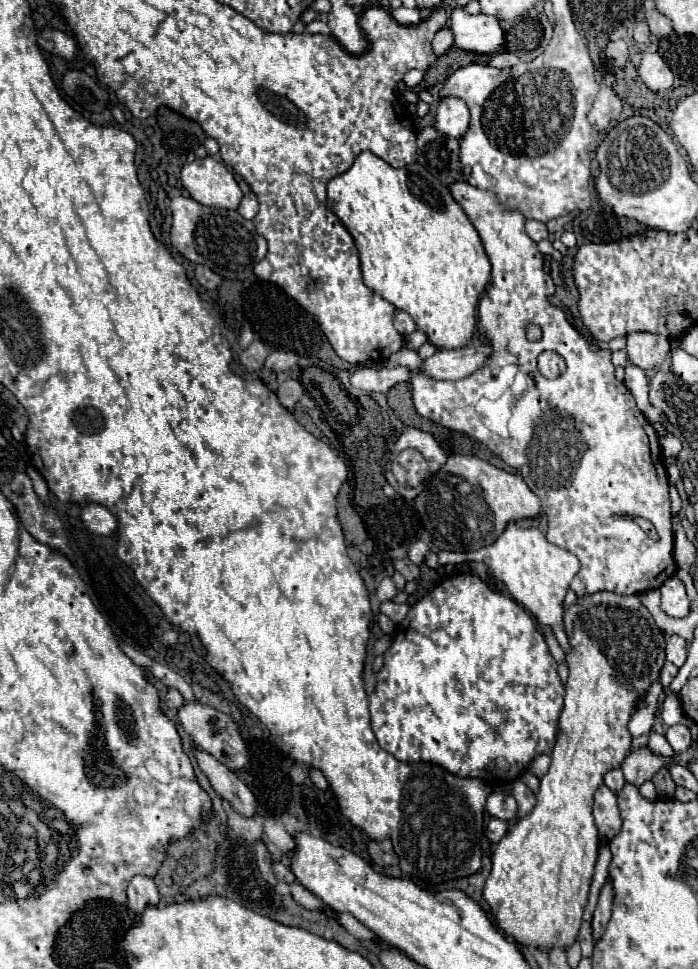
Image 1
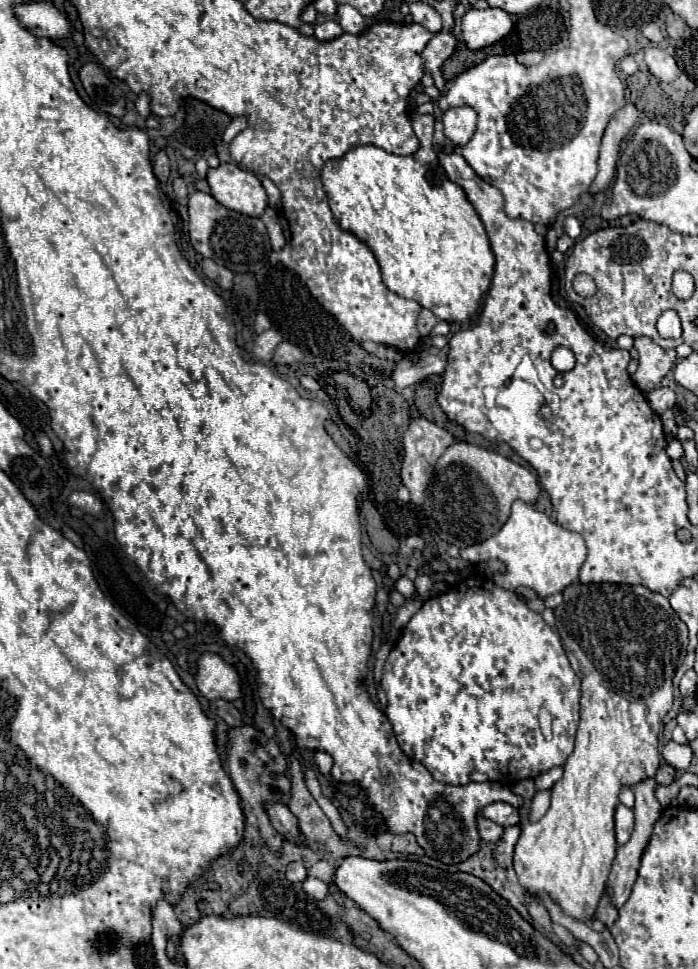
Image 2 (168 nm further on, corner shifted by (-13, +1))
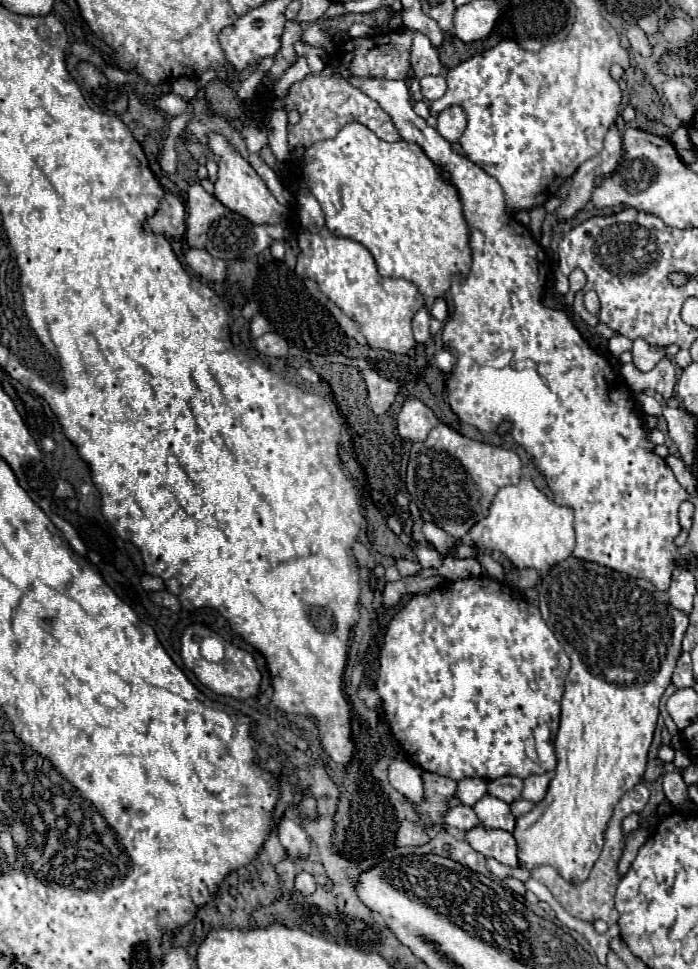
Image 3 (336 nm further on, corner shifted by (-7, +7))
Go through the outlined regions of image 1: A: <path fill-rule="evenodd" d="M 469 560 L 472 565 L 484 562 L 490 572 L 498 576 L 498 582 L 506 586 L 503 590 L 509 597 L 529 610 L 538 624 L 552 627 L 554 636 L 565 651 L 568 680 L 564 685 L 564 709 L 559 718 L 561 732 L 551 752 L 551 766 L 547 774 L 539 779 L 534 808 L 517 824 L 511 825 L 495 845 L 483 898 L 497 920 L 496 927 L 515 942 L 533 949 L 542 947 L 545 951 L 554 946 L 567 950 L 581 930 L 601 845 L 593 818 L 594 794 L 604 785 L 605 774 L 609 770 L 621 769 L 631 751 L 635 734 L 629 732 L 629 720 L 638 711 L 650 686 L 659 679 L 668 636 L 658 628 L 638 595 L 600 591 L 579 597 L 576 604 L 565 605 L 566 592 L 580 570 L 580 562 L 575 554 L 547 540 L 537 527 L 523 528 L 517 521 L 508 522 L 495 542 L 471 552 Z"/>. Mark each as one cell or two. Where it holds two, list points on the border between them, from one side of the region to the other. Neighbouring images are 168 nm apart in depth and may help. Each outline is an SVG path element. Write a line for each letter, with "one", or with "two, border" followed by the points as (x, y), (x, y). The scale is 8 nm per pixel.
A: two, border (565, 605), (562, 613), (562, 631), (569, 645), (569, 649), (565, 652)

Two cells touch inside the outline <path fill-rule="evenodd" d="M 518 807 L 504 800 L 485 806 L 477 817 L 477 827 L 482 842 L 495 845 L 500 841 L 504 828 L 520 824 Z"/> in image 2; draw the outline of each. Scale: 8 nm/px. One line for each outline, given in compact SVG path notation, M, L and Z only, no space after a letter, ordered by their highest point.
M497 800L495 803L485 806L480 812L480 816L485 816L499 826L507 828L521 823L519 813L518 807L512 806L504 800Z
M485 816L477 817L477 827L482 842L493 843L493 845L500 841L504 832L503 826L499 826Z

